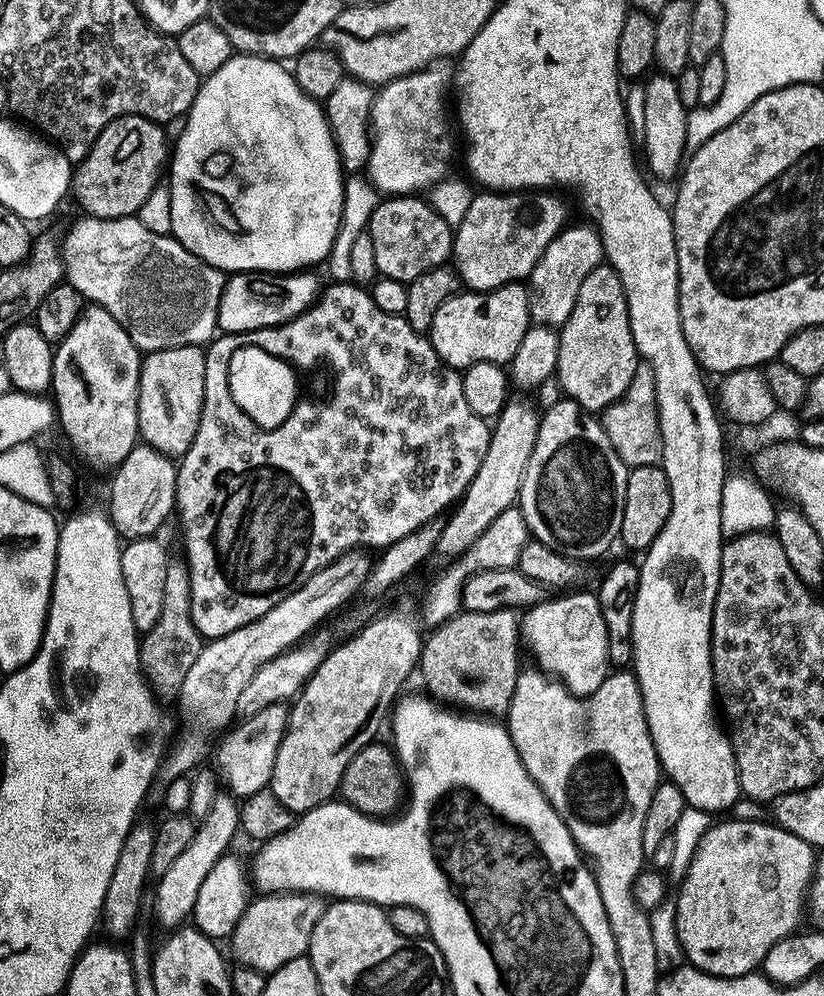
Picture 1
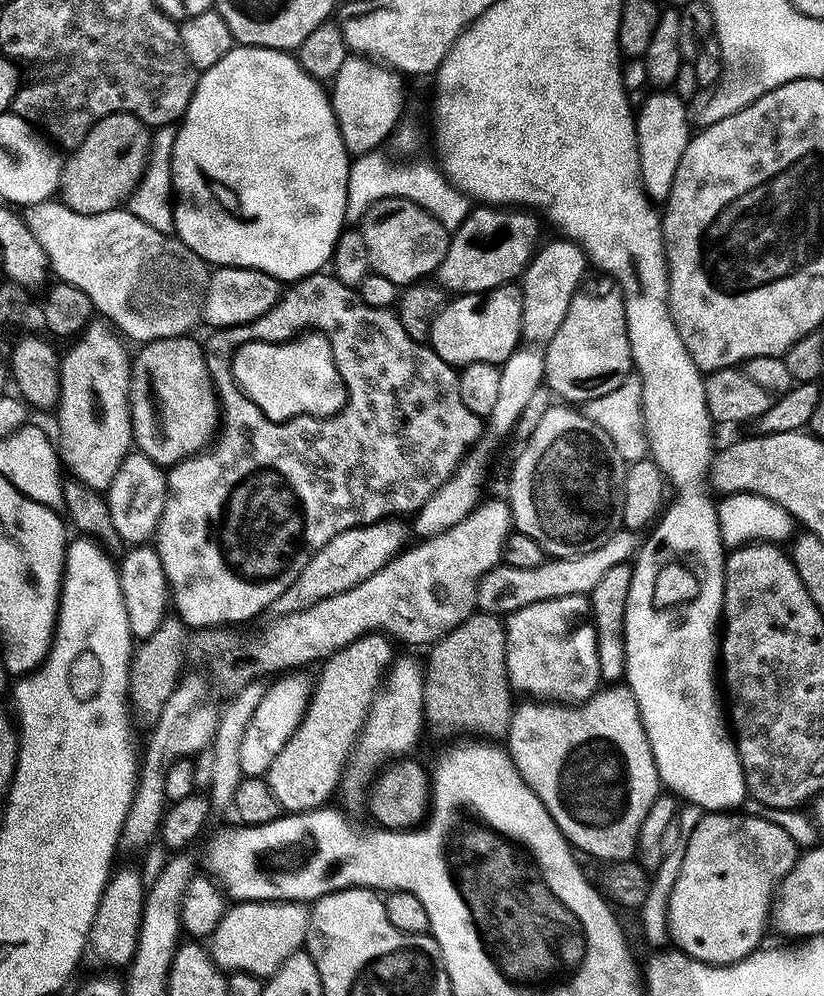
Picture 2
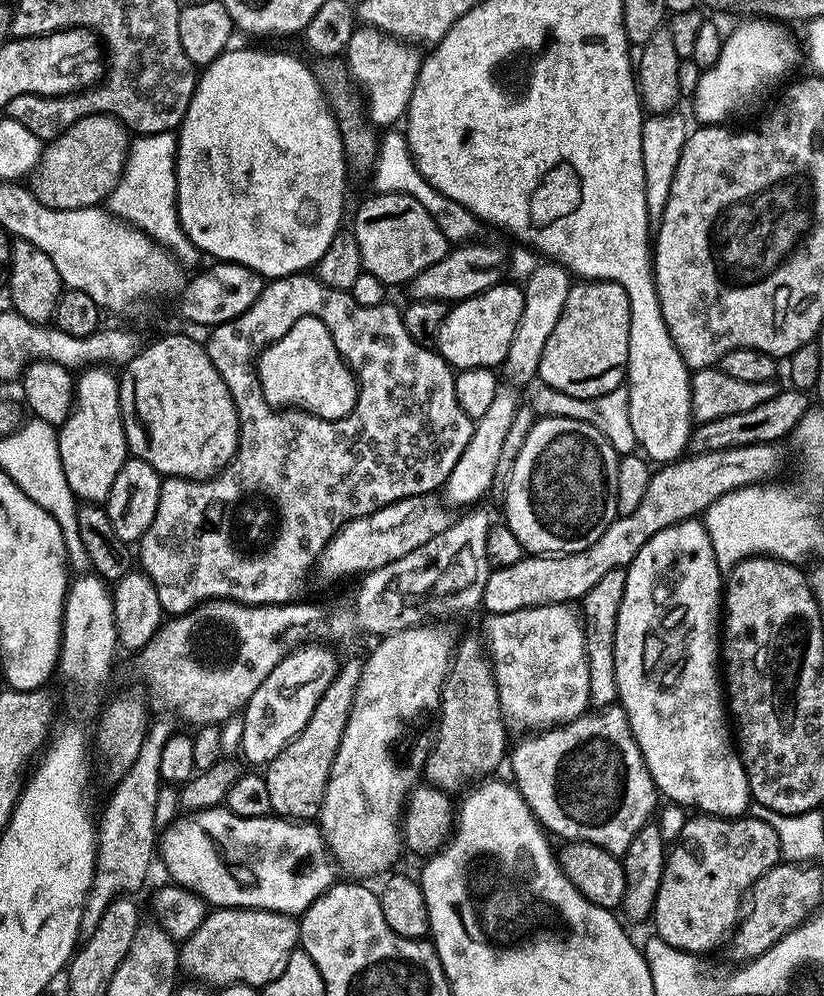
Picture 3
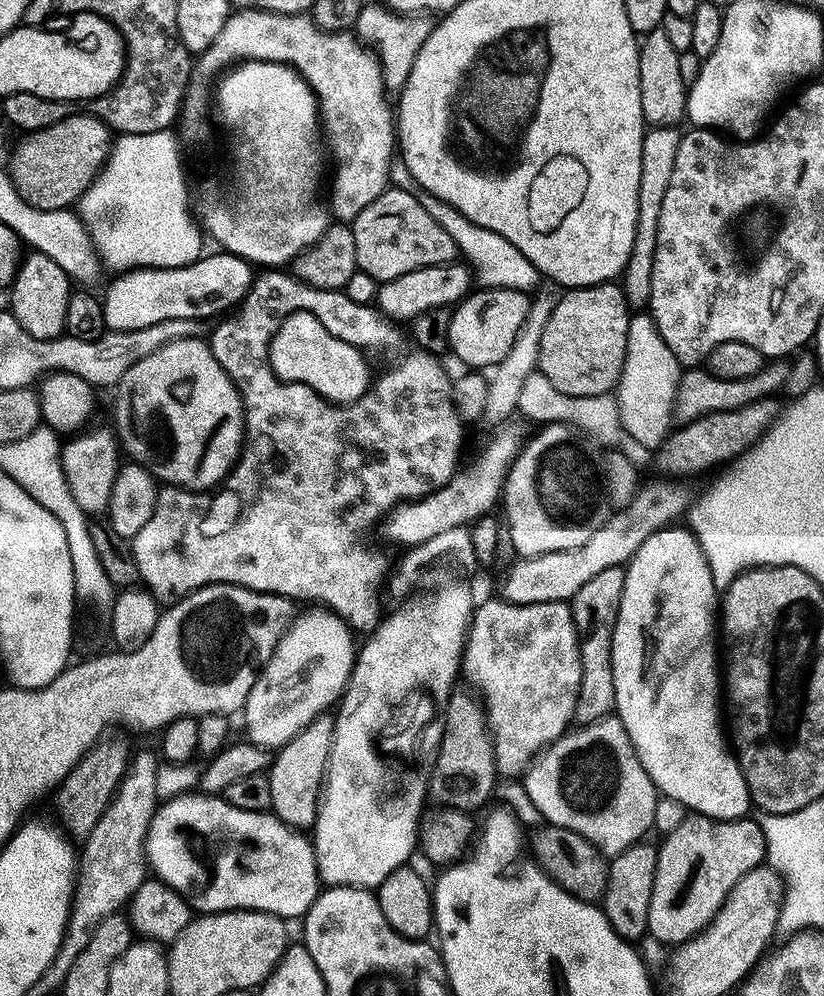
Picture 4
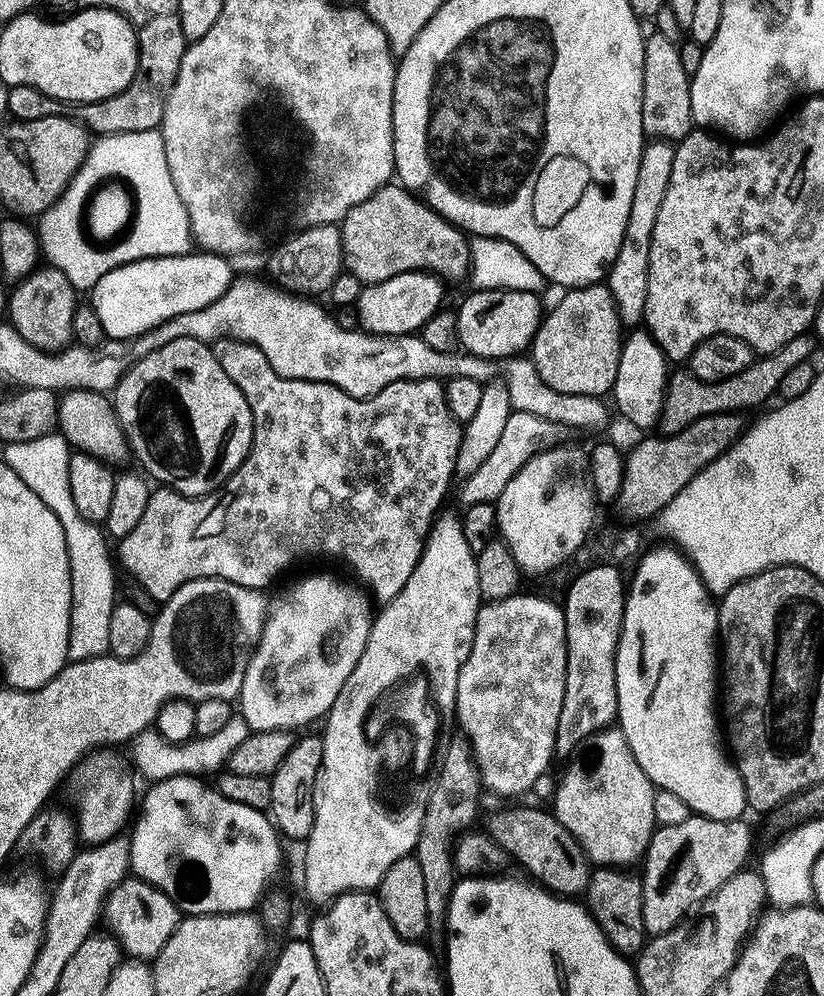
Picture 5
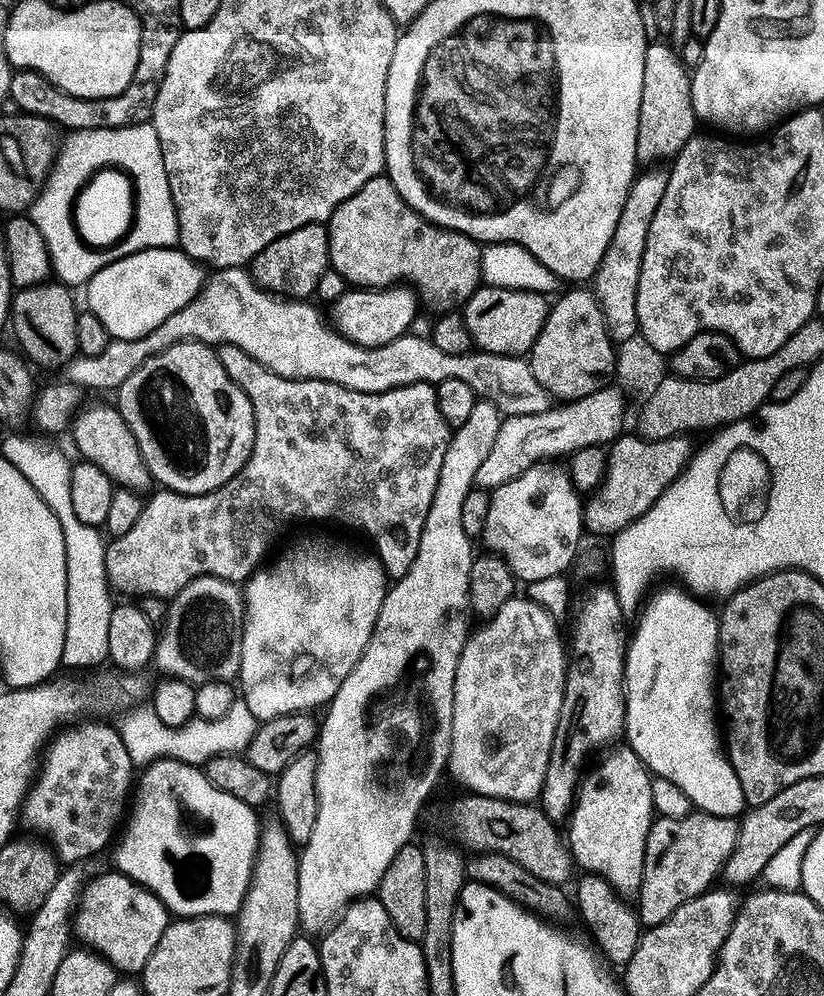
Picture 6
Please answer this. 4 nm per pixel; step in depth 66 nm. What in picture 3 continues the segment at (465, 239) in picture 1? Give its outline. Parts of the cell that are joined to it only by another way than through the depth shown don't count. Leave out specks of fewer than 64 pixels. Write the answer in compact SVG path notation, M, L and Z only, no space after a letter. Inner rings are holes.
M464 242L459 246L453 247L438 262L434 262L434 266L426 266L426 270L422 270L422 274L418 274L407 285L406 291L412 300L442 300L445 302L459 302L477 296L479 292L485 292L488 288L493 288L495 284L501 283L502 276L500 271L506 268L506 252L499 248L496 244L476 244L477 242Z

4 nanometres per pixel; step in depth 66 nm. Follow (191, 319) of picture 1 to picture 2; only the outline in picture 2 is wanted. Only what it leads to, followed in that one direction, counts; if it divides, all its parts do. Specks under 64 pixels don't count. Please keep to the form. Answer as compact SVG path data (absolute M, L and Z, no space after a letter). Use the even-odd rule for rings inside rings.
M55 199L43 200L40 204L34 204L23 209L22 215L26 226L30 226L30 230L34 234L34 238L38 238L38 246L42 246L42 250L46 250L46 258L50 265L51 271L58 274L57 277L61 281L73 284L80 290L85 291L90 296L90 302L93 303L95 311L103 317L105 321L111 322L129 341L140 340L139 342L147 342L149 340L161 340L162 338L174 338L175 336L189 335L193 330L192 327L202 320L202 309L204 306L204 292L208 289L208 277L210 275L209 265L198 254L194 254L194 250L190 250L175 235L165 234L154 230L154 226L150 226L146 222L142 222L142 218L138 218L127 207L121 206L114 210L106 210L102 214L78 214L74 210L70 210L65 204L57 202Z

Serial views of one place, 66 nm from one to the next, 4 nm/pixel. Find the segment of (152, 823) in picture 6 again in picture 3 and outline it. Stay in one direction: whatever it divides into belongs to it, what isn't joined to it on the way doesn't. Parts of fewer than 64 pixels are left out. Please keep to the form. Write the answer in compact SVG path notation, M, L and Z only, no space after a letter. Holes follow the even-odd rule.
M221 806L219 808L204 808L201 812L191 812L185 815L177 822L173 822L163 829L162 835L158 840L158 856L164 859L164 864L168 867L168 872L173 881L188 888L195 896L204 899L205 905L211 906L213 909L218 908L265 908L268 912L287 912L289 914L302 914L306 911L318 897L321 896L327 888L331 888L337 883L338 873L337 865L334 863L333 857L330 855L325 843L324 834L319 827L312 822L293 822L283 818L277 818L275 815L269 814L262 818L242 818L235 816L233 812Z

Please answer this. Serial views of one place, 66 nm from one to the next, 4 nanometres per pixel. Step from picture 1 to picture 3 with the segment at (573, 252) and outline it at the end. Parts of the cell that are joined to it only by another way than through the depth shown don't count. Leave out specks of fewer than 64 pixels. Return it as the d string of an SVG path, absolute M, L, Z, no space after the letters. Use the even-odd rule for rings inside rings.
M555 262L537 263L534 274L523 281L524 305L522 306L522 318L518 318L518 330L514 330L514 342L510 342L508 356L504 359L502 371L513 380L511 383L524 384L528 379L537 375L542 350L546 347L546 341L554 326L562 314L562 306L566 306L566 294L574 283L573 277L563 264Z

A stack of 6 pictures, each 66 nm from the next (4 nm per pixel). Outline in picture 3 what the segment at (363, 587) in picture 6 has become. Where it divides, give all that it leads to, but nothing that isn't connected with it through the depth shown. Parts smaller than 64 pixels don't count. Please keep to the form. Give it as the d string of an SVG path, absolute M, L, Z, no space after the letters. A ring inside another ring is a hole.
M301 646L292 649L288 655L266 674L266 682L254 690L254 694L244 705L244 733L242 734L242 756L249 760L249 765L267 766L279 752L285 748L310 722L318 698L326 692L326 686L336 677L338 659L328 646Z

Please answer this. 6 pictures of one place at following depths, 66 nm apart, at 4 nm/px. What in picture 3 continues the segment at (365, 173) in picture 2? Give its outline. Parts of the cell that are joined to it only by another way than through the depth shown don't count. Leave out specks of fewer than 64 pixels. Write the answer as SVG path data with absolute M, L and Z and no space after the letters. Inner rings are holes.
M396 130L385 131L388 133L385 136L381 135L378 140L376 159L370 169L372 184L376 187L373 189L377 193L406 194L410 198L422 202L422 206L426 206L426 214L430 214L430 218L434 218L434 222L438 222L442 234L450 242L471 241L475 237L472 235L482 228L481 221L477 220L470 210L466 210L466 206L462 206L462 202L454 202L454 198L446 198L446 194L442 194L430 184L414 162L412 152L408 149L407 135L403 131L392 131Z

